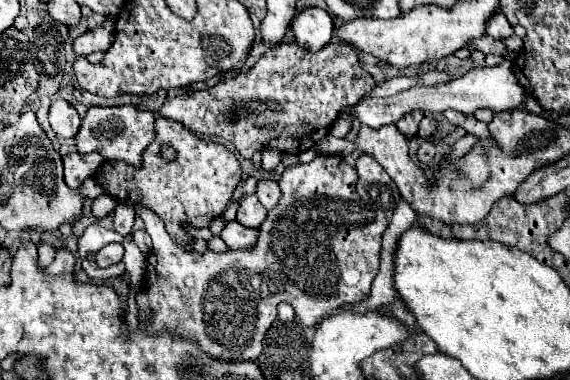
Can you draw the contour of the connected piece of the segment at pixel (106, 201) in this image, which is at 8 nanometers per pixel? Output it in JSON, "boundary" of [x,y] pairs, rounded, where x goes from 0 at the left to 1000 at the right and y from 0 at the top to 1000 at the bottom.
{"boundary":[[[181,511],[181,516],[174,516],[174,521],[163,526],[163,563],[170,568],[170,579],[177,579],[181,568],[188,568],[198,547],[202,547],[202,532],[188,511]]]}

